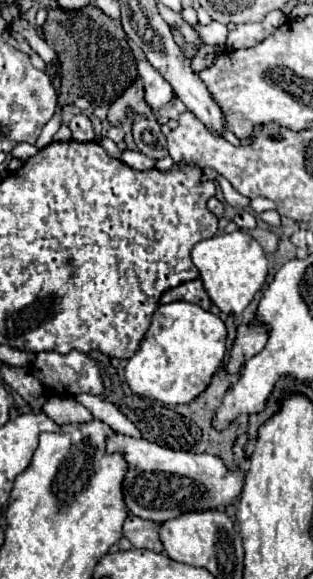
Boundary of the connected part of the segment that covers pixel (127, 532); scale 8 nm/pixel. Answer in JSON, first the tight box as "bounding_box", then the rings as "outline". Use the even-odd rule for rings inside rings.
{"bounding_box":[123,514,163,554],"outline":[[[129,514],[123,524],[123,536],[127,536],[135,548],[153,550],[153,552],[161,554],[163,542],[159,538],[159,528],[161,528],[161,524],[157,524],[153,520],[143,520],[139,516]]]}

